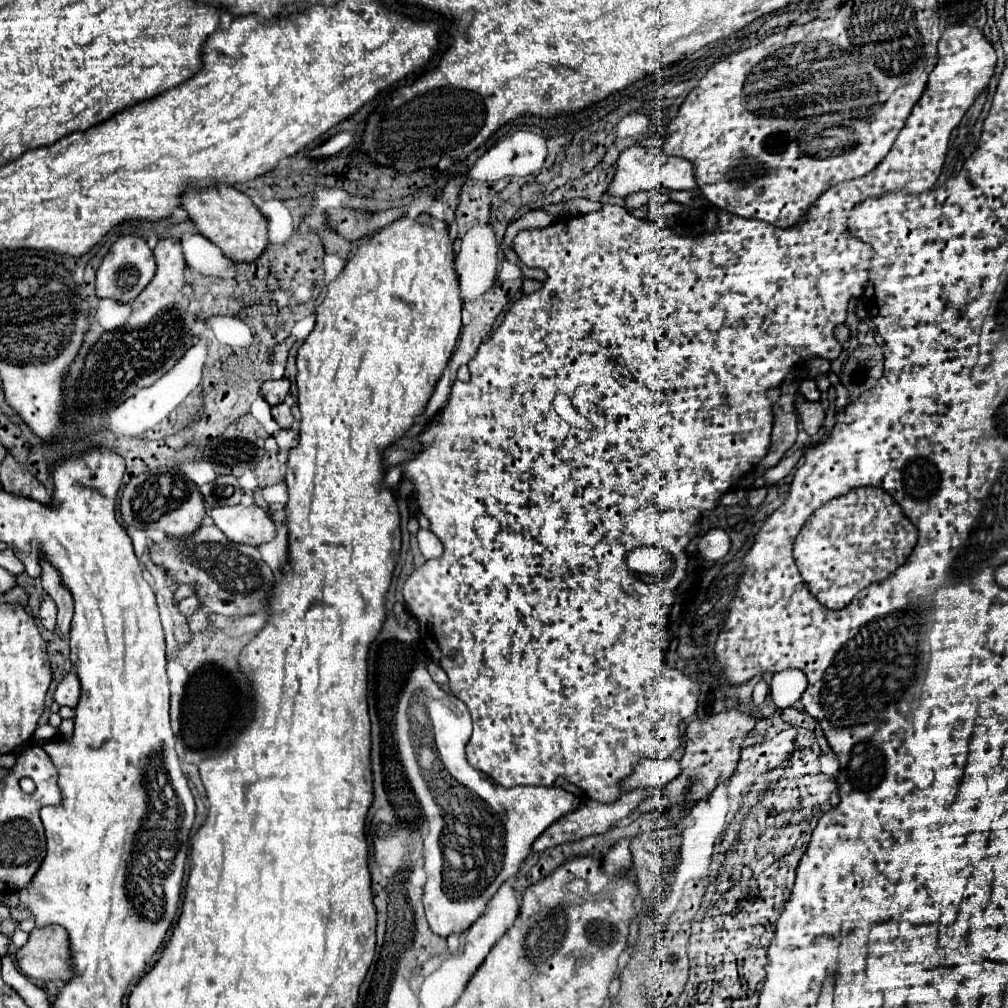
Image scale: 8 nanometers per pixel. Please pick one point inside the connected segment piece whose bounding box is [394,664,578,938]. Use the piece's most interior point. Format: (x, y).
(463, 806)

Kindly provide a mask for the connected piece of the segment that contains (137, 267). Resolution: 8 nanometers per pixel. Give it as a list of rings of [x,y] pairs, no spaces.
[[[124,236],[110,248],[110,252],[106,254],[96,272],[96,296],[112,298],[122,304],[132,302],[150,284],[154,272],[156,272],[156,262],[146,240],[142,240],[140,236]]]

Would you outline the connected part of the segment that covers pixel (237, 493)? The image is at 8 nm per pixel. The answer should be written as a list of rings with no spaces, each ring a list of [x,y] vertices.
[[[218,476],[212,484],[200,486],[198,492],[202,494],[208,510],[238,504],[242,496],[242,488],[238,486],[238,480],[234,476]]]

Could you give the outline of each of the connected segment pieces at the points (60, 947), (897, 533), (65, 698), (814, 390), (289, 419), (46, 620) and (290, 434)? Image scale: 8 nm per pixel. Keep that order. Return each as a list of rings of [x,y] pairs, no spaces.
[[[62,926],[34,928],[30,940],[16,954],[20,972],[34,982],[58,982],[66,984],[72,976],[70,940]]]
[[[858,488],[830,500],[806,520],[794,544],[794,560],[818,602],[830,610],[842,610],[860,590],[900,568],[916,542],[916,526],[886,490]]]
[[[70,672],[70,674],[66,674],[66,678],[58,684],[56,694],[54,694],[54,702],[60,704],[60,706],[76,708],[78,698],[80,698],[80,680],[78,680],[78,676],[76,676],[74,672]]]
[[[804,380],[804,382],[800,384],[798,392],[800,392],[800,396],[802,396],[804,400],[808,400],[808,402],[820,400],[820,390],[818,390],[818,386],[816,386],[814,380]]]
[[[278,404],[272,408],[272,416],[274,420],[278,422],[280,428],[290,428],[292,422],[294,422],[294,416],[292,416],[292,410],[288,404]]]
[[[46,598],[40,606],[40,620],[48,632],[56,632],[56,604],[50,598]]]
[[[278,430],[274,434],[274,440],[280,450],[292,450],[298,444],[298,432],[294,430]]]

